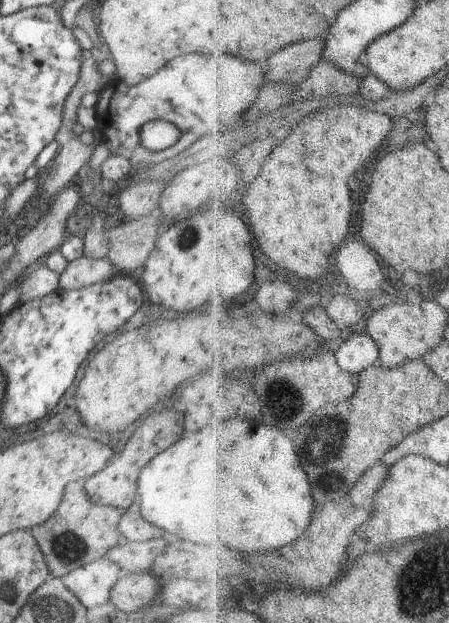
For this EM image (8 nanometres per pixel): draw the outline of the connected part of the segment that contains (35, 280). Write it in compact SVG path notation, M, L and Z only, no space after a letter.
M36 264L24 275L23 282L19 284L19 302L17 305L56 292L59 289L58 279L59 275L51 272L45 264Z

